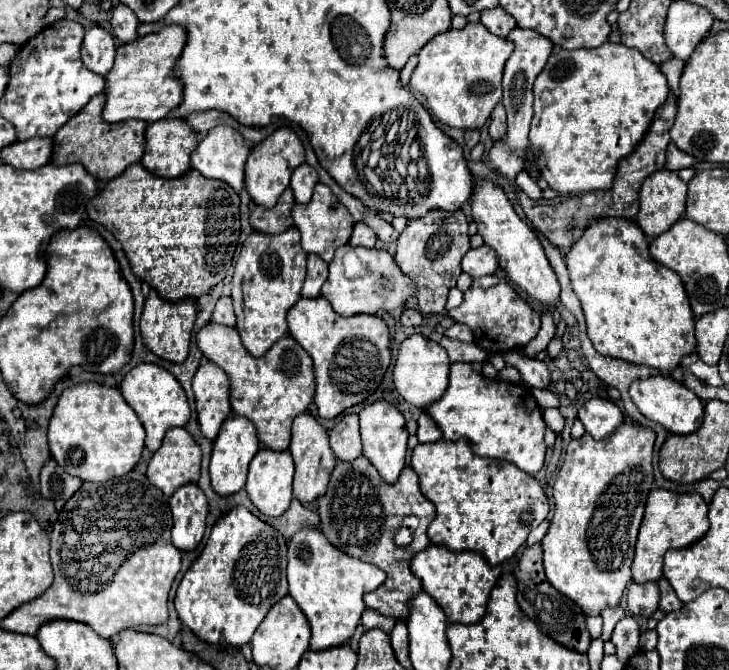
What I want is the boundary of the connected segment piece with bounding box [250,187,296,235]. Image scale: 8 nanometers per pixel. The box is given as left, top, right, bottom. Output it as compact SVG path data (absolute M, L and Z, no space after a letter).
M288 187L282 197L278 199L278 203L272 209L264 209L264 207L256 207L250 215L250 223L254 229L264 231L264 233L284 233L288 227L292 227L292 217L290 211L294 207L294 195L292 189Z

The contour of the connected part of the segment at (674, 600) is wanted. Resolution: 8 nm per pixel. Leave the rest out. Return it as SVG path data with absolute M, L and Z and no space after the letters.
M664 577L658 579L658 587L660 587L660 611L664 611L664 613L668 613L668 611L678 611L678 609L684 605L684 603L676 597L676 593L672 591L670 583L668 583Z

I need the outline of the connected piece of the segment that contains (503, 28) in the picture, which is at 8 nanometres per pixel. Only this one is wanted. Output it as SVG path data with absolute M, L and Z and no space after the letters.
M494 7L494 9L488 9L488 11L482 11L482 17L480 17L480 23L496 33L498 37L506 37L510 29L516 27L516 21L512 15L508 15L502 7Z

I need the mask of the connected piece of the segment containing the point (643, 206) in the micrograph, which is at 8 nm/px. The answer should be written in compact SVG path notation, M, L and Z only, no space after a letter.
M656 171L640 187L640 211L636 223L648 237L656 237L674 225L684 211L686 183L672 171Z

